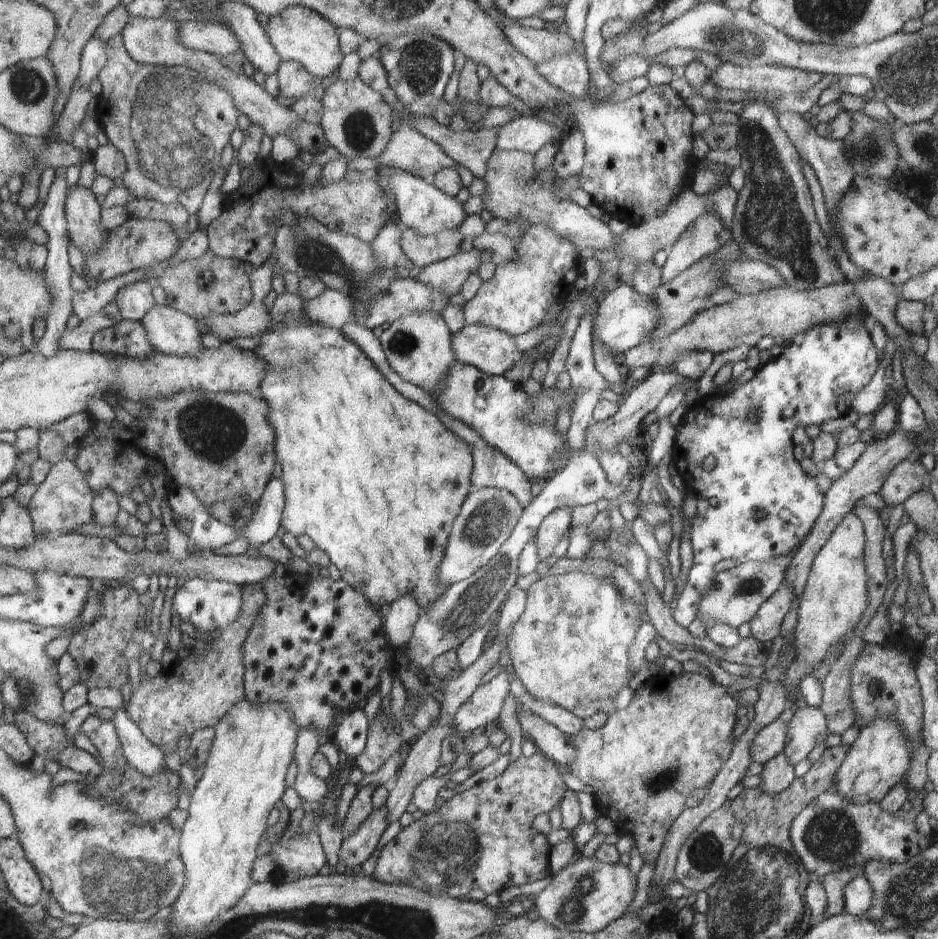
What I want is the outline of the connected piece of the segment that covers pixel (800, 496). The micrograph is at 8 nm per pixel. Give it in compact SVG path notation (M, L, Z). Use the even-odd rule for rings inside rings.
M856 311L853 315L845 319L840 319L839 321L815 324L809 328L809 331L796 335L794 339L788 339L783 344L783 347L784 350L774 360L768 361L764 367L760 366L756 370L754 377L747 383L740 385L736 390L728 393L709 394L696 402L690 412L686 408L685 417L676 427L677 433L674 442L676 449L673 453L673 464L682 476L686 487L698 499L697 510L690 524L690 546L692 546L694 553L693 564L689 574L687 574L688 579L686 585L681 588L681 595L678 597L673 614L674 620L684 628L687 628L694 619L698 618L697 606L699 598L703 590L712 582L715 575L714 566L720 560L734 560L736 565L741 565L748 561L771 561L775 557L788 557L810 536L810 532L812 532L819 516L823 512L826 504L826 494L820 490L819 482L821 478L808 475L800 466L800 462L794 458L792 448L794 446L794 440L792 440L792 434L794 434L794 430L798 426L808 426L808 424L821 426L826 420L834 420L834 418L844 416L846 414L846 398L848 398L848 408L850 408L850 402L872 380L874 372L878 368L878 352L876 352L876 348L874 348L874 344L870 340L864 311ZM750 410L757 411L757 416L763 422L758 423L757 420L750 419L748 415ZM707 456L714 456L716 458L716 466L711 472L702 468L702 462L704 462L704 458Z

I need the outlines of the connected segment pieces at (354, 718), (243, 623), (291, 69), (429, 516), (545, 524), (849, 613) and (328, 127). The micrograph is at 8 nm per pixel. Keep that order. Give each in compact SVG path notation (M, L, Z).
M360 707L353 708L340 716L333 741L339 746L339 751L344 752L350 758L356 758L364 749L367 741L368 718Z
M259 584L241 587L244 597L242 614L227 629L212 633L213 640L204 652L192 651L186 658L178 655L172 670L162 671L155 678L147 678L139 689L132 688L131 703L126 706L129 716L165 754L176 752L182 755L182 751L178 750L178 742L182 738L217 727L231 708L245 699L245 642L267 602L267 595Z
M282 60L277 79L279 80L279 92L284 97L293 101L301 101L310 94L314 77L305 70L302 63L296 60Z
M284 293L278 295L274 305L269 310L273 326L271 330L258 339L261 345L254 354L267 362L267 374L261 383L261 398L269 404L269 423L277 432L277 456L282 467L281 479L284 484L285 505L281 516L281 524L286 532L298 537L308 534L312 542L328 554L331 563L340 570L341 579L352 588L359 589L369 601L379 609L388 607L402 595L409 593L415 597L419 606L428 609L438 601L449 587L438 576L439 568L446 556L447 544L453 530L453 524L462 510L463 502L472 487L474 472L474 456L469 444L465 443L456 433L447 427L433 412L428 412L415 401L408 400L386 378L386 373L376 368L376 365L360 350L356 344L349 341L340 329L323 327L310 323L304 316L304 300L299 294Z
M563 507L552 511L540 523L535 534L535 545L539 556L539 562L546 560L553 554L554 548L562 540L562 536L571 528L570 507Z
M850 511L830 535L829 541L813 560L811 571L798 605L798 618L793 634L796 661L822 661L845 636L854 631L871 603L866 574L865 530Z
M358 75L346 80L337 79L326 86L320 102L322 116L319 125L329 145L336 148L342 157L348 161L360 156L378 159L383 154L388 140L391 140L390 136L393 136L390 130L393 110L390 110L387 101L371 85Z

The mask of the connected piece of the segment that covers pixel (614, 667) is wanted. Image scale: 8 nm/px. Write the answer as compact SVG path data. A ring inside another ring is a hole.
M575 571L563 575L539 578L527 590L524 612L513 624L505 661L512 664L516 676L528 694L536 700L560 705L584 719L598 710L612 710L614 698L622 686L628 686L628 648L636 636L636 626L642 624L642 614L636 602L616 596L612 577L596 577L592 572Z

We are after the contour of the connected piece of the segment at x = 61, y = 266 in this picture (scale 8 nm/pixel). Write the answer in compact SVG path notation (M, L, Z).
M66 167L57 169L57 177L54 186L51 188L49 199L41 212L39 223L49 234L49 261L45 272L46 282L49 291L52 293L52 306L47 316L49 328L46 336L37 347L47 356L51 357L59 353L60 336L64 334L65 328L68 328L68 320L75 312L74 299L77 291L72 286L72 278L74 278L74 268L70 264L70 246L71 234L69 231L69 222L67 219L67 200L69 197L68 176L66 176Z

